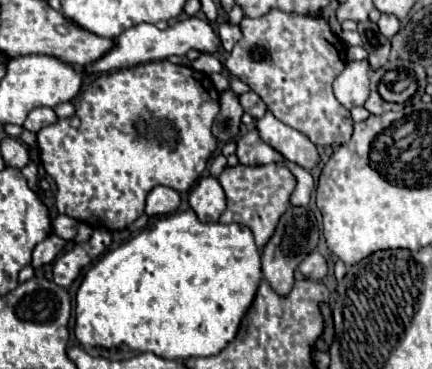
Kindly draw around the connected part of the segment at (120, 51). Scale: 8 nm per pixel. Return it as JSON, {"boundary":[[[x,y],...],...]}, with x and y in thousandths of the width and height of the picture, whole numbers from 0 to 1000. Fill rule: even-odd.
{"boundary":[[[440,46],[440,51],[426,51],[426,57],[394,68],[380,84],[370,84],[361,68],[347,68],[347,62],[319,62],[306,79],[292,79],[278,100],[269,100],[269,127],[255,144],[245,144],[236,160],[227,160],[222,171],[194,182],[194,192],[204,203],[213,203],[213,198],[264,192],[264,187],[292,187],[292,182],[338,171],[338,165],[389,160],[398,149],[426,154],[440,133],[454,133],[463,144],[500,144],[509,133],[509,106],[481,57],[458,51],[458,46]]]}

